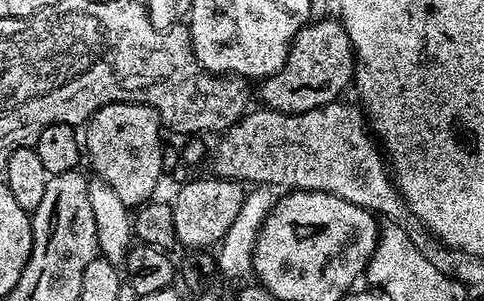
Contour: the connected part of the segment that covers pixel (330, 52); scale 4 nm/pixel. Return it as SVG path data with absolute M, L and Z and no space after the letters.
M321 19L310 22L302 27L301 32L293 38L289 49L289 59L274 75L268 75L260 84L261 99L270 111L281 111L285 115L298 115L311 109L319 109L328 103L336 103L342 98L345 90L350 90L353 83L353 46L343 29L343 25L336 19Z

